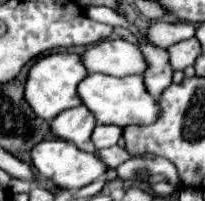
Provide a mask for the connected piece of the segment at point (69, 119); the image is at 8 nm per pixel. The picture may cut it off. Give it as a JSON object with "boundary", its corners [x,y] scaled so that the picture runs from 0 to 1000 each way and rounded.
{"boundary":[[[415,527],[337,537],[288,577],[268,577],[239,617],[249,617],[259,677],[337,697],[415,756],[463,756],[463,726],[444,716],[444,657],[473,607],[463,607],[463,577]]]}

